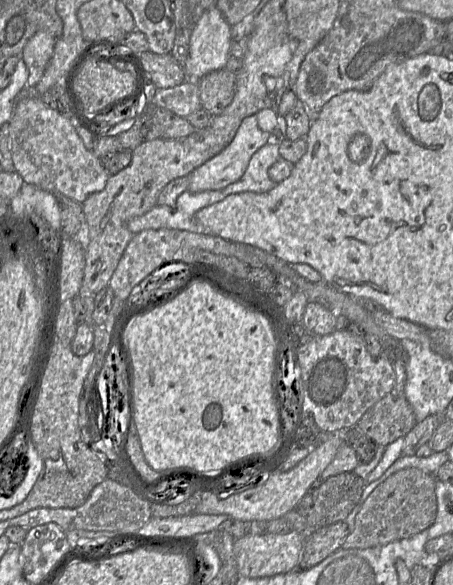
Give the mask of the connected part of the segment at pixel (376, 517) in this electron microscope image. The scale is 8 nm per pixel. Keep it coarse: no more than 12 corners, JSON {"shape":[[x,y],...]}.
{"shape":[[395,472],[361,505],[343,549],[410,538],[436,520],[436,478]]}

